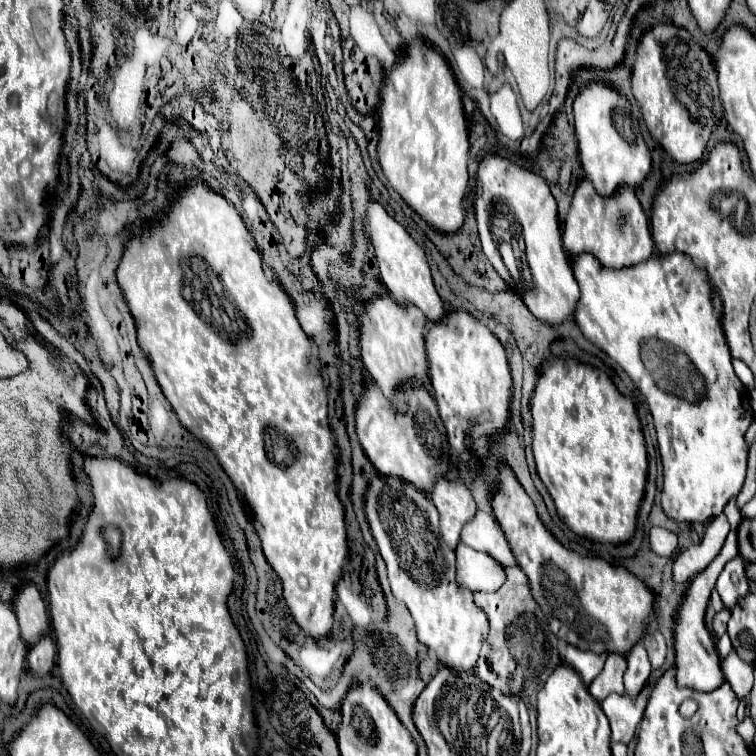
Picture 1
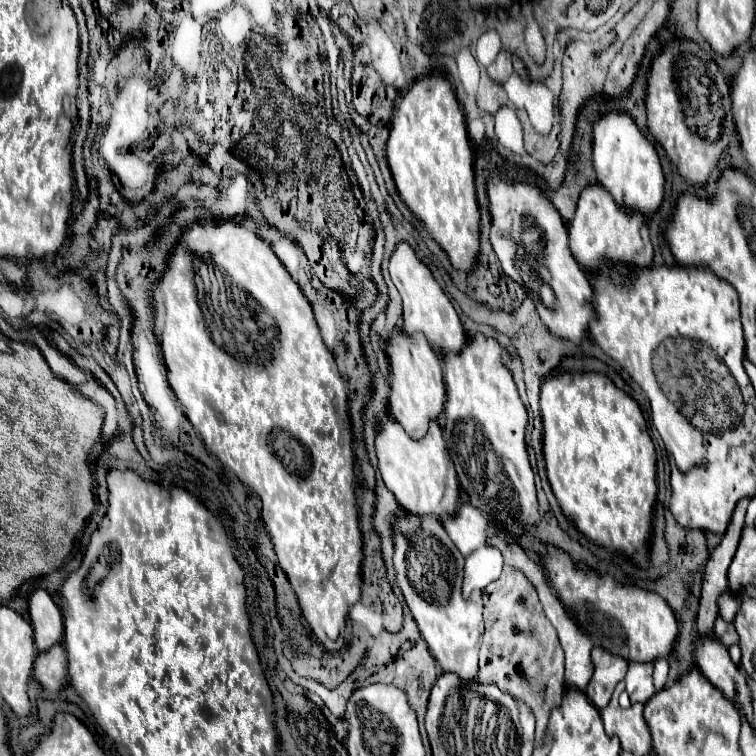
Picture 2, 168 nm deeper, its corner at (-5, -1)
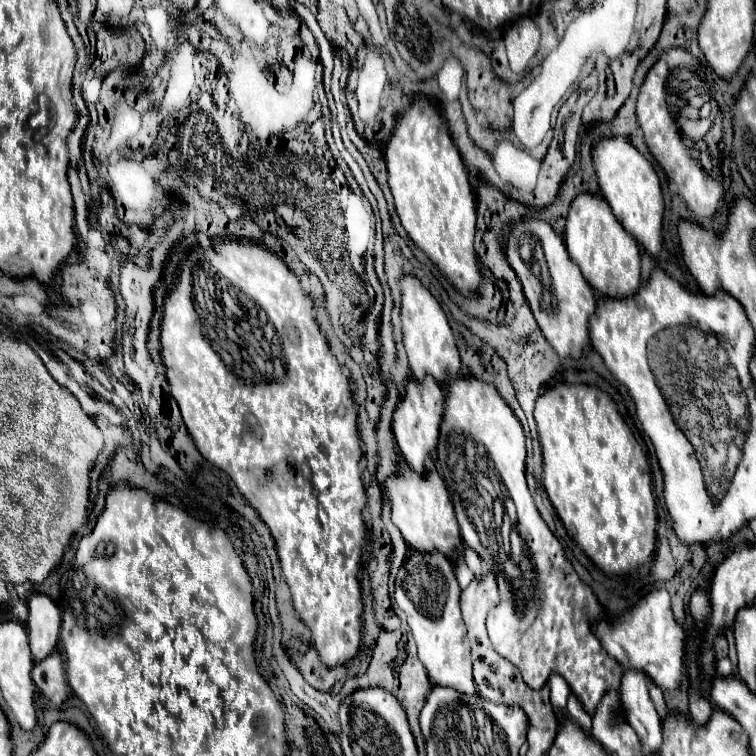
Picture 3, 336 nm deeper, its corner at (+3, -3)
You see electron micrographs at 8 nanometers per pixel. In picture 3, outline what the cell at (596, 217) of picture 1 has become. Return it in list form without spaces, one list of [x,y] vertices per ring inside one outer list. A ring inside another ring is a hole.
[[[594,193],[574,197],[564,229],[564,243],[584,279],[606,297],[624,299],[640,289],[640,247],[638,241],[618,225],[608,203]]]

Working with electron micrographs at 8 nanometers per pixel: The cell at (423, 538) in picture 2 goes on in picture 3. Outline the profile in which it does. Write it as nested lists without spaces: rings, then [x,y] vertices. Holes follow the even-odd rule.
[[[410,549],[404,565],[396,575],[396,603],[404,611],[408,625],[412,627],[418,657],[426,667],[432,683],[458,689],[460,693],[474,693],[472,667],[466,661],[468,641],[466,625],[460,611],[462,589],[454,577],[452,561],[438,551],[416,553]]]

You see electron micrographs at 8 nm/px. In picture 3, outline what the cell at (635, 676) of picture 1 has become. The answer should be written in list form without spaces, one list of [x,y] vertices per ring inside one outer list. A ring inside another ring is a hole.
[[[634,669],[624,671],[620,695],[622,695],[626,719],[638,733],[640,741],[644,741],[644,749],[648,749],[648,753],[658,753],[662,745],[660,717],[654,709],[654,703],[650,701],[644,673]]]

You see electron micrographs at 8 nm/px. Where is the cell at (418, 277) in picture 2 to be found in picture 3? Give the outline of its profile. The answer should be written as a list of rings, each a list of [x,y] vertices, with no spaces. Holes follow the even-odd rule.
[[[400,275],[398,285],[402,291],[402,313],[400,313],[400,325],[402,325],[402,337],[404,347],[410,359],[410,371],[412,375],[422,381],[424,375],[432,375],[438,383],[448,383],[450,377],[458,375],[462,371],[460,353],[452,335],[452,329],[448,325],[446,313],[442,311],[440,303],[434,299],[434,295],[420,283],[414,275]]]

